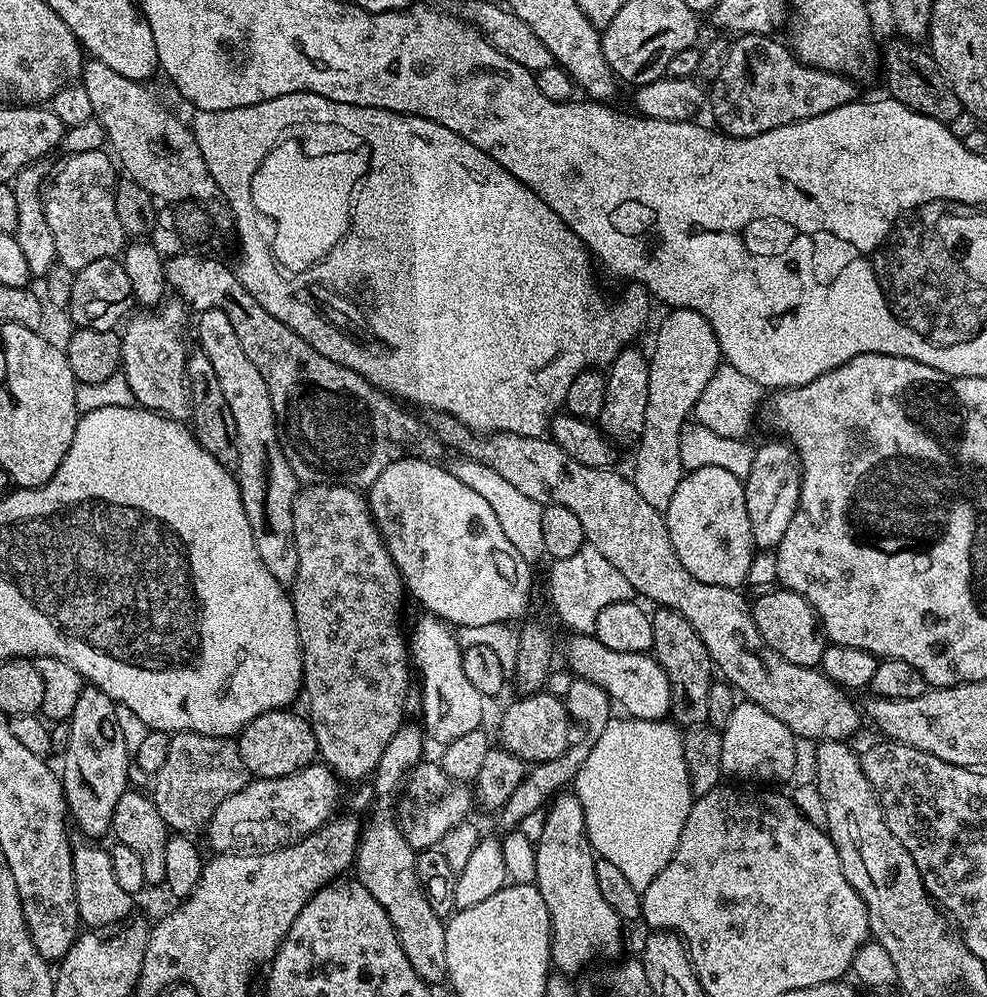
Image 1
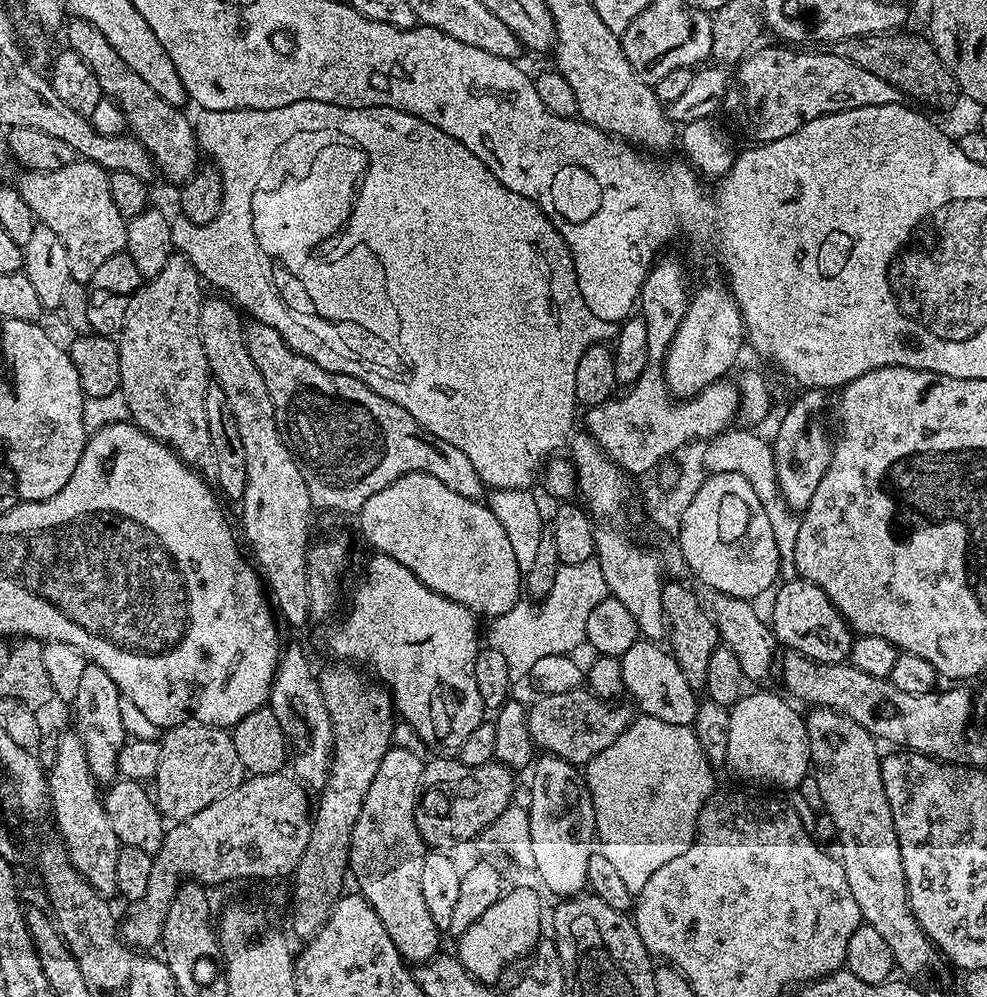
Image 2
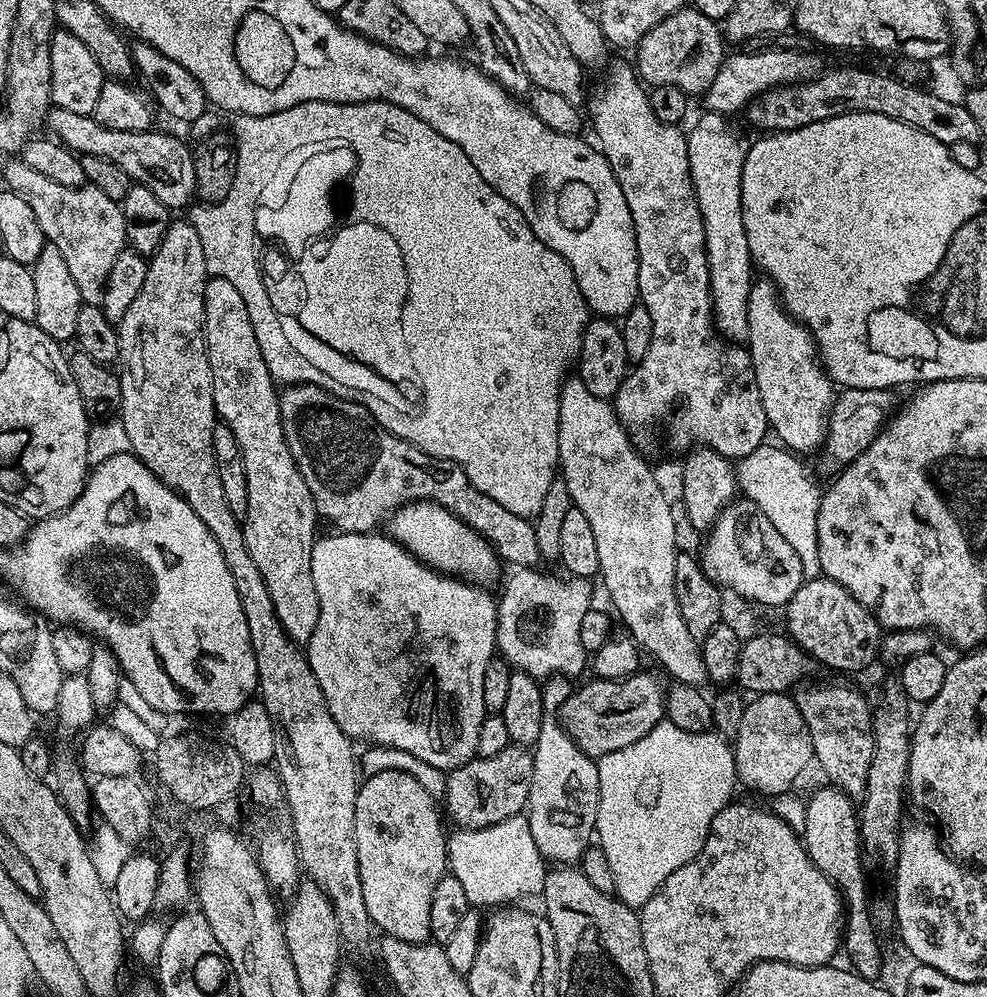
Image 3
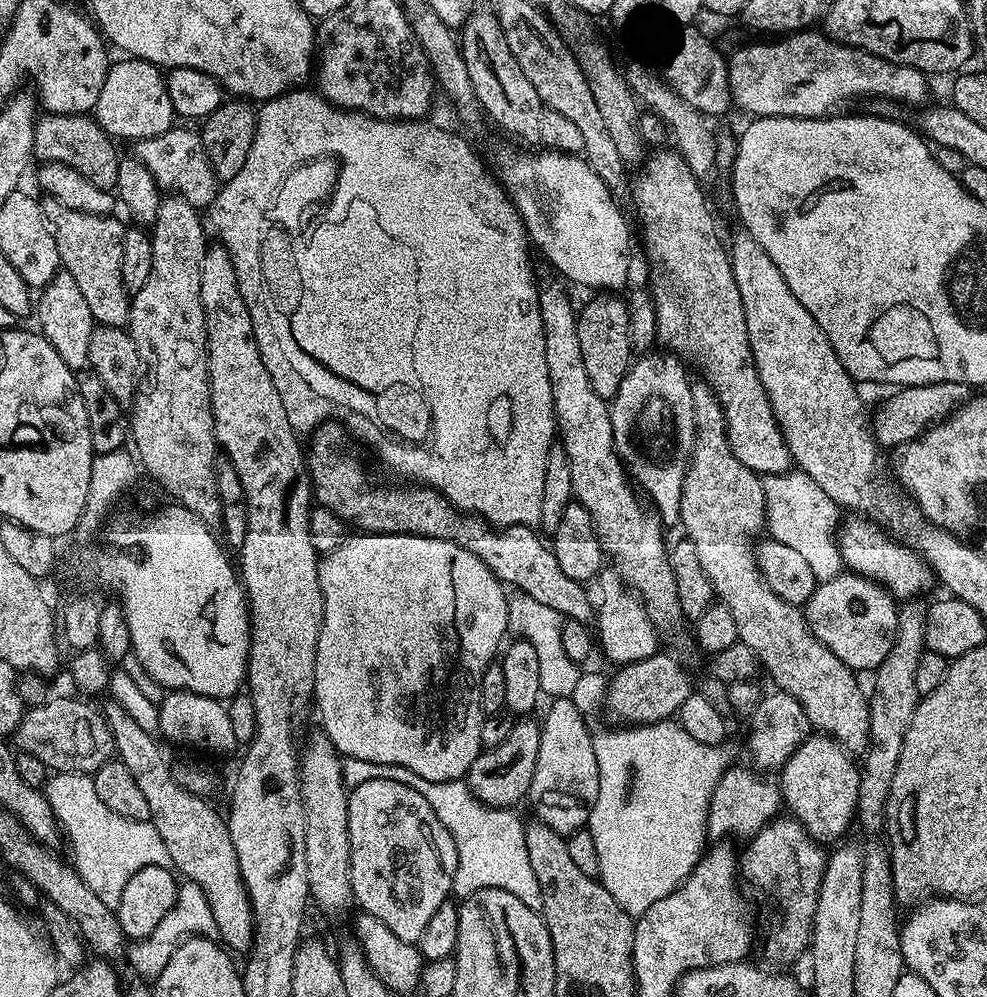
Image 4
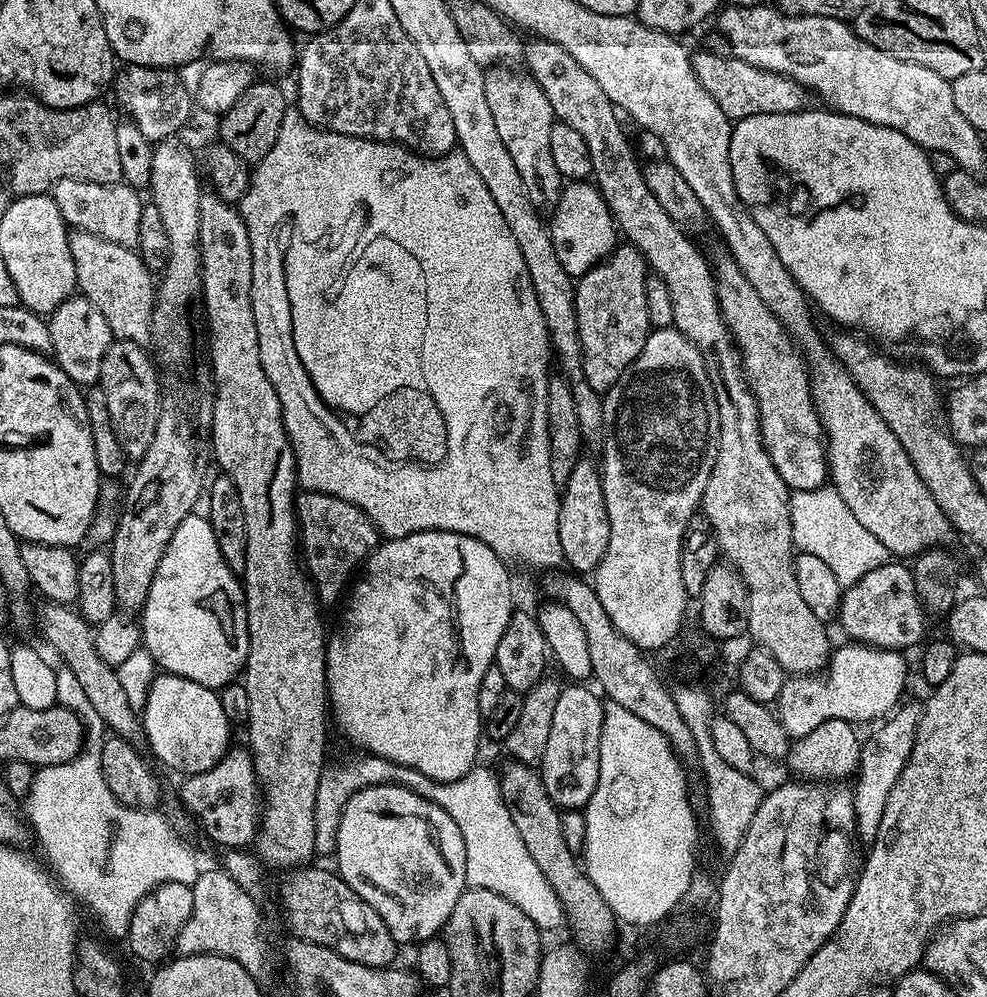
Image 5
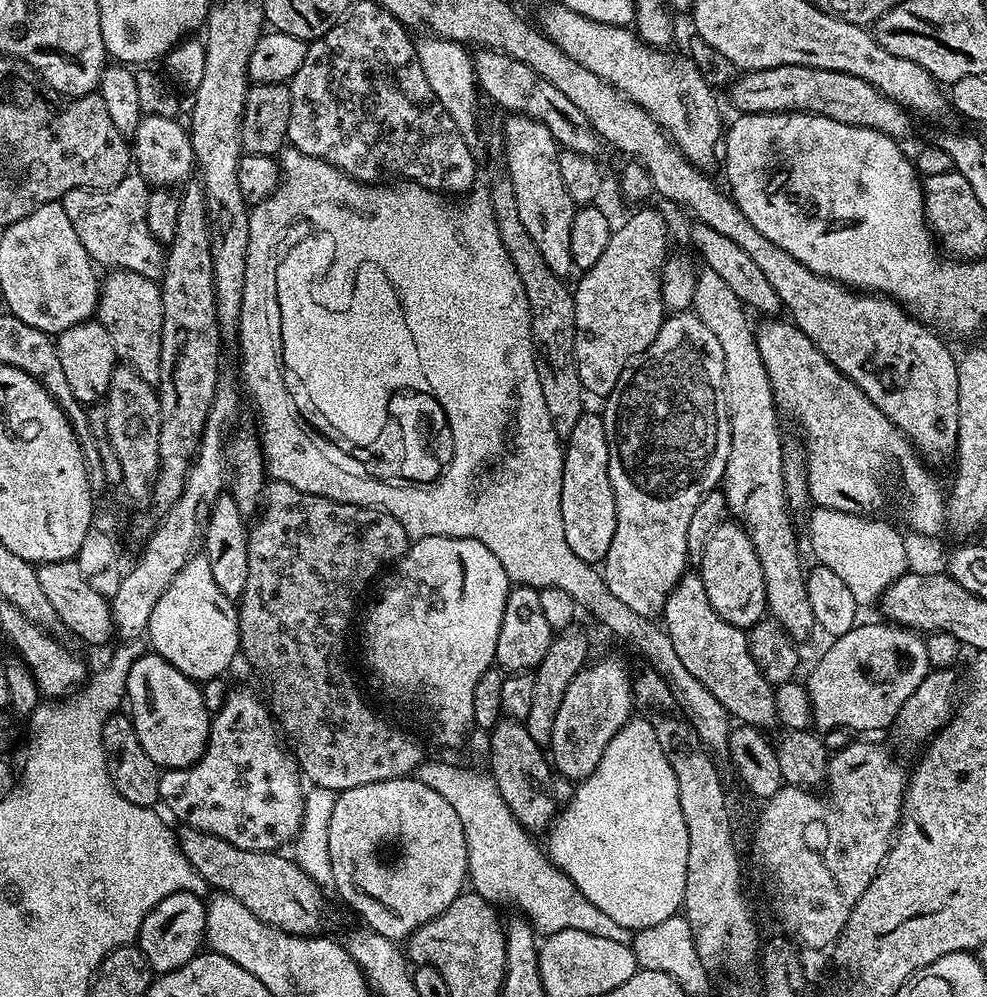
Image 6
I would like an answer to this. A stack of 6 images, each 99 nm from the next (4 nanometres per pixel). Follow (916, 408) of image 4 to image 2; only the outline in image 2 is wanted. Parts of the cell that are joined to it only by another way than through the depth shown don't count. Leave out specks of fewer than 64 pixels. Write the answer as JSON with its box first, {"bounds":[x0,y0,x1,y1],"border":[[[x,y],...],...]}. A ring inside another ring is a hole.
{"bounds":[770,388,834,514],"border":[[[809,388],[799,394],[801,396],[785,410],[776,428],[776,437],[770,440],[780,496],[796,514],[802,514],[806,506],[810,506],[810,498],[814,498],[814,490],[818,490],[818,482],[822,482],[822,474],[830,464],[834,443],[833,437],[828,437],[827,430],[816,421],[824,412],[825,389]]]}

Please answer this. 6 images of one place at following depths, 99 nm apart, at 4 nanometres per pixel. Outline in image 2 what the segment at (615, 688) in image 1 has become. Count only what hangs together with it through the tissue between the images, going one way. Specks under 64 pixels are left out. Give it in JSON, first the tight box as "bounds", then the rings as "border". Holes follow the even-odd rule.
{"bounds":[619,638,698,726],"border":[[[639,638],[619,657],[624,691],[629,697],[632,695],[631,703],[637,709],[640,707],[639,711],[643,715],[670,722],[670,726],[692,726],[698,707],[697,689],[686,682],[671,651],[664,646],[656,647],[660,647],[657,641]]]}

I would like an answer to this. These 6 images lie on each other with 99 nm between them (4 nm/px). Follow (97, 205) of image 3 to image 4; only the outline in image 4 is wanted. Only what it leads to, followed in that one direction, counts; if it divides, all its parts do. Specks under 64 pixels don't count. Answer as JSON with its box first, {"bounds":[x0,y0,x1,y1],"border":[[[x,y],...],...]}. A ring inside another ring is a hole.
{"bounds":[43,198,132,328],"border":[[[48,198],[43,201],[44,216],[52,226],[54,242],[58,246],[58,254],[63,271],[74,278],[78,291],[86,297],[86,306],[90,306],[90,314],[97,325],[105,324],[115,328],[124,328],[128,323],[128,315],[132,301],[128,287],[122,282],[122,238],[125,225],[115,220],[115,215],[95,216],[78,210],[70,210],[62,202]]]}

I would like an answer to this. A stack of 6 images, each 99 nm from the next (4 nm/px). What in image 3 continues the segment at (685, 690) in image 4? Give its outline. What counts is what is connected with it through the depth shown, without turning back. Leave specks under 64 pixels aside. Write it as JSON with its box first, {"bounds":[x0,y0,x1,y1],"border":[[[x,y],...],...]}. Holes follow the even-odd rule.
{"bounds":[558,670,665,758],"border":[[[647,670],[635,672],[633,676],[621,680],[591,679],[586,681],[577,692],[570,693],[561,702],[560,712],[558,711],[560,725],[566,730],[566,734],[570,734],[570,738],[574,738],[578,750],[582,750],[588,756],[599,758],[606,754],[614,754],[614,750],[623,750],[625,746],[638,742],[638,738],[650,734],[650,730],[654,730],[654,726],[658,726],[660,721],[665,719],[665,685],[660,685]]]}

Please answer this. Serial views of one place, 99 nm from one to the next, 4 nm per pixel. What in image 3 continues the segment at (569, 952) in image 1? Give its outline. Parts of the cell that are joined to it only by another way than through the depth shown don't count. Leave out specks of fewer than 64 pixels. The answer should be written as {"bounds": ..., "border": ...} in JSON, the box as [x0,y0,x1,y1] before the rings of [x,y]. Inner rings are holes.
{"bounds":[526,715,600,866],"border":[[[555,715],[544,717],[544,725],[531,749],[534,774],[530,782],[526,815],[534,846],[538,846],[545,861],[568,866],[580,857],[594,840],[596,815],[600,801],[598,763],[588,756],[566,734]]]}

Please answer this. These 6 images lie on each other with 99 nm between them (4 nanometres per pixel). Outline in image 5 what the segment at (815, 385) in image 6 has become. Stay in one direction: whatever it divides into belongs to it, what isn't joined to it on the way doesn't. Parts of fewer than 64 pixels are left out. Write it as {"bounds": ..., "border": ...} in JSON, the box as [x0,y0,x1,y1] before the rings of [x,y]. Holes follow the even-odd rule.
{"bounds":[710,250,830,492],"border":[[[721,250],[711,254],[710,265],[712,274],[716,277],[716,297],[720,303],[720,313],[733,340],[736,341],[736,351],[742,357],[744,375],[760,411],[760,439],[764,442],[770,462],[774,462],[774,470],[778,470],[782,482],[786,482],[786,486],[792,492],[825,487],[829,479],[830,463],[826,455],[826,437],[820,426],[821,417],[812,405],[814,388],[809,381],[808,370],[801,353],[780,325],[780,320],[774,318],[768,304],[762,302],[762,298],[758,298],[758,290],[754,290],[754,286],[746,282],[746,274],[742,274],[738,262],[734,262],[728,251]]]}

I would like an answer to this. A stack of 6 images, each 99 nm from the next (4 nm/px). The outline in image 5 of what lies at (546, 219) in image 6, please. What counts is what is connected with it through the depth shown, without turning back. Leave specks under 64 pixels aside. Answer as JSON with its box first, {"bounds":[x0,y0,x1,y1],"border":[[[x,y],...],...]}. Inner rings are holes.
{"bounds":[484,66,562,197],"border":[[[493,66],[484,73],[486,86],[486,102],[490,105],[490,114],[494,118],[494,127],[510,153],[518,174],[522,174],[522,182],[537,197],[559,197],[562,191],[562,177],[558,174],[558,166],[554,166],[554,158],[550,151],[550,130],[554,123],[552,107],[544,91],[536,85],[535,80],[527,74],[509,74],[499,67]]]}

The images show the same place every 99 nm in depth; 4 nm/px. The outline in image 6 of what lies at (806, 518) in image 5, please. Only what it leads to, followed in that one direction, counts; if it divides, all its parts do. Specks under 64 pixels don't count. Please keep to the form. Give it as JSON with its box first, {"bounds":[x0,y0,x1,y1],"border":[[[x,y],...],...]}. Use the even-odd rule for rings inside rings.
{"bounds":[808,508,907,606],"border":[[[816,508],[808,520],[808,540],[819,563],[846,582],[858,606],[875,605],[884,591],[907,569],[904,536],[892,524],[867,515],[855,516],[842,510]]]}

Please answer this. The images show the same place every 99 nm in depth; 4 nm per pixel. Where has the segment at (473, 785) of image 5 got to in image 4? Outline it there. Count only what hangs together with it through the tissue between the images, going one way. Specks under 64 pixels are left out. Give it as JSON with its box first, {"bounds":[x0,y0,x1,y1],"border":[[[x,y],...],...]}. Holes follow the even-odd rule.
{"bounds":[343,758,542,909],"border":[[[347,758],[343,761],[343,765],[344,782],[349,789],[358,787],[362,782],[370,782],[377,780],[380,776],[386,776],[394,782],[402,782],[406,786],[418,790],[418,794],[422,794],[422,798],[426,798],[426,802],[430,802],[430,810],[434,810],[434,814],[438,814],[438,822],[442,822],[442,826],[446,826],[446,830],[450,830],[458,850],[458,862],[454,866],[452,881],[452,890],[457,897],[469,896],[483,888],[497,888],[498,890],[510,890],[510,894],[522,898],[522,902],[526,902],[526,906],[535,909],[541,907],[542,890],[538,886],[538,878],[534,878],[534,866],[530,866],[530,854],[526,854],[525,821],[519,820],[512,808],[488,807],[478,799],[464,780],[430,782],[426,778],[422,778],[422,774],[414,774],[414,770],[408,770],[406,766],[366,762],[362,758]]]}

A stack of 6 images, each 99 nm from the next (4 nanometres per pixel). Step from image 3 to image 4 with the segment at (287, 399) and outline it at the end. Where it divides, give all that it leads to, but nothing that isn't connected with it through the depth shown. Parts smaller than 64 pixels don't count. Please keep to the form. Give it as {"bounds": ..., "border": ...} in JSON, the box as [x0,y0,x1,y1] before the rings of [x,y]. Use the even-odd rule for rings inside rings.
{"bounds":[306,422,594,622],"border":[[[327,422],[320,425],[311,433],[312,445],[307,445],[306,467],[310,473],[311,491],[319,507],[329,508],[330,511],[344,521],[345,525],[354,527],[364,534],[387,534],[389,532],[407,532],[413,536],[433,536],[454,542],[490,566],[490,570],[505,586],[513,584],[514,589],[525,593],[543,605],[560,612],[568,620],[588,622],[594,616],[594,600],[588,597],[588,592],[581,581],[569,578],[558,566],[558,558],[554,558],[551,547],[545,537],[535,527],[527,524],[515,524],[503,530],[497,530],[487,520],[479,516],[465,514],[456,508],[435,488],[427,486],[412,486],[416,488],[383,488],[380,484],[371,484],[364,468],[348,453],[348,440],[344,437],[345,425],[340,422]]]}

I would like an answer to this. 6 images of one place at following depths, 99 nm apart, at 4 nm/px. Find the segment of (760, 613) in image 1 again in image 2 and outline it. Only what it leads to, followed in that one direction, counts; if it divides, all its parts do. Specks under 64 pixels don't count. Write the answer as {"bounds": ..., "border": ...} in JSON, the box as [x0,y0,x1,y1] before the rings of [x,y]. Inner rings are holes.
{"bounds":[770,578,854,664],"border":[[[799,578],[791,579],[785,579],[775,589],[776,597],[772,600],[770,627],[777,645],[783,646],[789,652],[797,652],[806,658],[816,660],[820,664],[845,663],[848,651],[852,649],[854,633],[844,621],[844,616],[830,602],[830,598],[826,598],[823,590],[814,586],[814,582]]]}

